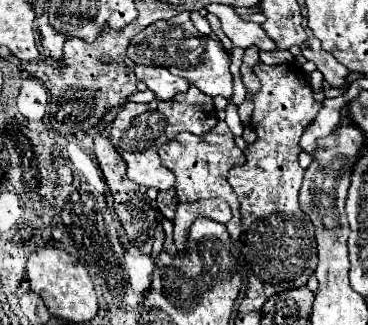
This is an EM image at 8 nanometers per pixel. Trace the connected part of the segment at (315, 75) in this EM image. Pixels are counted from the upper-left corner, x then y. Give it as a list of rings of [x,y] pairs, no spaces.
[[[315,70],[311,74],[308,75],[308,83],[313,89],[314,99],[317,102],[321,102],[325,99],[323,94],[323,85],[322,81],[324,80],[322,73],[320,71]]]

